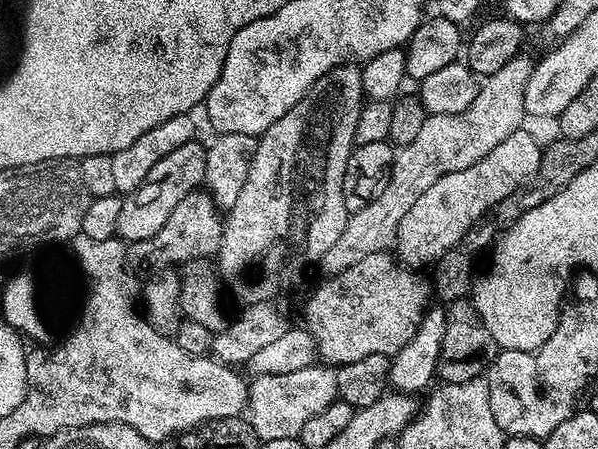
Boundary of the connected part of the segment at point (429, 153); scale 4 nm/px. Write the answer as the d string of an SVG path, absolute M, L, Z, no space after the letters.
M518 55L506 62L502 70L481 83L474 102L470 102L470 106L466 106L462 114L427 115L414 142L397 151L386 190L382 190L382 194L374 198L370 206L349 215L342 234L338 234L338 242L334 242L334 246L330 246L330 250L326 250L326 254L320 259L319 271L324 271L325 277L337 276L342 274L342 270L350 270L350 266L358 266L358 262L362 262L362 258L367 258L370 254L391 249L398 226L402 218L406 218L406 210L410 210L410 206L414 206L418 197L430 190L430 186L434 186L438 178L466 170L466 166L474 166L474 162L486 158L486 154L490 154L490 150L494 150L498 142L506 142L510 134L521 131L523 124L520 123L526 120L526 82L530 82L533 67L533 57Z

